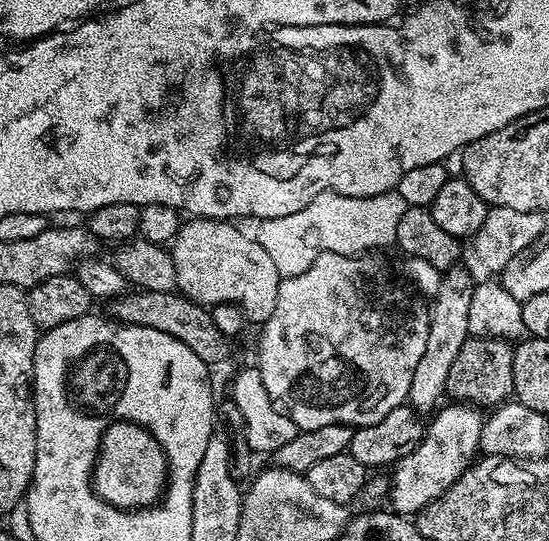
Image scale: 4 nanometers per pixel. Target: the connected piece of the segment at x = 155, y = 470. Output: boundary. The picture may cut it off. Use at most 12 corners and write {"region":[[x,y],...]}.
{"region":[[113,421],[91,483],[117,508],[152,507],[168,464],[145,428]]}

